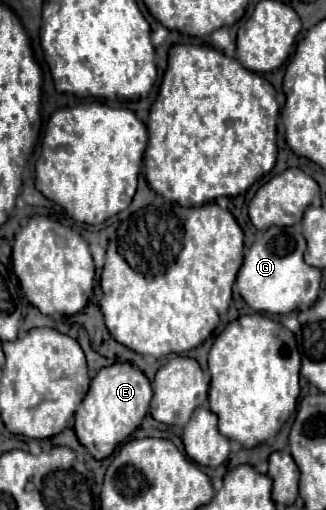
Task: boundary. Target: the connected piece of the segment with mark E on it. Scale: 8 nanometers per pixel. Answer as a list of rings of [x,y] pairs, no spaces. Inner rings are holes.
[[[114,363],[100,369],[74,415],[74,431],[78,441],[94,459],[102,461],[110,457],[114,449],[124,443],[136,427],[140,427],[142,419],[148,413],[150,399],[152,387],[140,369],[132,367],[130,363]]]

